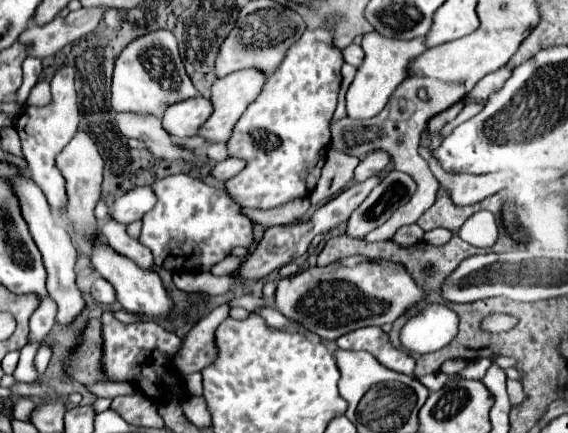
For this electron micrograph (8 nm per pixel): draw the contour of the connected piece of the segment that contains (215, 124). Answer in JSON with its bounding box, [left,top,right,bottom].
[199,70,265,142]

